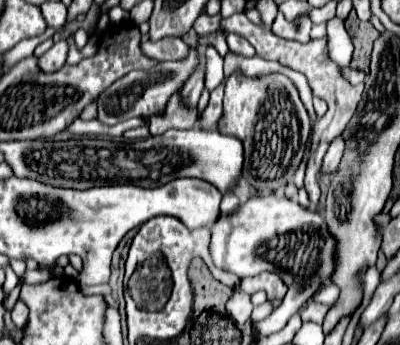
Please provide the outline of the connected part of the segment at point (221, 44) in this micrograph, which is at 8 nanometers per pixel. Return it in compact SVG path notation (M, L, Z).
M214 31L214 33L210 33L210 35L198 35L198 45L202 45L202 47L212 45L222 57L226 57L226 53L228 53L226 35L224 35L222 31Z

